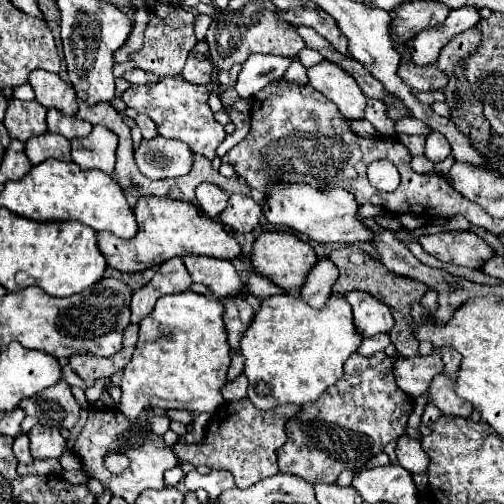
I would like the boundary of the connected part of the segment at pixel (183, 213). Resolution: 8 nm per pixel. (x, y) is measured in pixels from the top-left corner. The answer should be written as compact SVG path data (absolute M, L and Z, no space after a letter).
M141 197L135 205L135 217L139 223L139 233L133 239L119 239L111 233L97 235L99 249L107 259L107 265L117 271L145 271L149 267L161 265L171 257L185 255L203 255L229 261L241 257L241 245L235 241L235 237L225 231L217 219L203 217L193 203L177 201L171 197Z

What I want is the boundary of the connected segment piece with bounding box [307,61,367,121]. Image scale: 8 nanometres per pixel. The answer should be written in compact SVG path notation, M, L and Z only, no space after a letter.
M321 61L309 67L307 75L309 75L309 85L315 87L315 91L319 91L323 97L331 99L345 119L349 121L363 119L367 99L363 95L355 97L355 91L361 89L347 71L343 71L339 65L331 61Z

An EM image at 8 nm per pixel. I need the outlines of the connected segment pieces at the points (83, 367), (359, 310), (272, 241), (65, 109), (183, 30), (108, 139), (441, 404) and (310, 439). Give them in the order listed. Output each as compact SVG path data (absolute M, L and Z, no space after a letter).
M139 325L127 327L127 331L123 333L123 349L117 351L115 355L109 355L109 357L95 357L95 355L87 355L87 353L71 355L69 367L87 383L93 383L97 379L105 379L105 377L111 377L111 375L123 371L125 363L133 355L137 331L139 331Z
M351 291L345 295L345 299L353 307L355 325L363 333L363 337L387 333L393 327L395 321L391 317L391 309L385 303L377 301L373 295L367 295L363 291Z
M267 231L263 233L255 245L253 245L253 255L251 255L251 263L255 267L255 271L259 271L263 277L271 279L273 283L277 283L281 289L285 291L297 291L303 287L309 271L315 267L317 263L317 255L313 251L313 247L307 241L301 241L297 235L293 233L279 233L279 231Z
M31 71L29 85L35 91L35 101L47 109L57 109L65 115L73 115L77 111L77 97L69 83L65 83L57 73L47 71Z
M159 3L157 9L149 9L149 25L145 31L145 45L141 51L133 53L131 59L141 67L143 71L151 71L159 79L165 79L167 75L181 75L181 69L185 65L185 59L189 51L195 47L195 17L187 11L183 11L179 5L171 3Z
M93 127L93 131L83 139L71 141L71 157L83 169L99 169L107 175L113 175L117 137L105 127Z
M441 373L433 379L431 387L429 387L429 399L433 405L437 405L441 409L443 415L455 415L455 417L469 417L473 407L471 403L463 401L457 393L455 393L455 377Z
M383 351L363 357L359 353L351 355L345 363L345 375L335 385L331 385L315 403L305 403L297 415L287 421L287 441L279 447L279 469L283 473L297 475L309 483L335 483L343 469L361 469L371 457L381 453L389 441L399 439L405 433L407 419L413 413L413 399L395 385L393 359Z

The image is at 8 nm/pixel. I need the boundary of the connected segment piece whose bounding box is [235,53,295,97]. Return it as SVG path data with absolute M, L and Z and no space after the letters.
M251 55L237 77L235 91L239 97L251 97L261 91L265 85L283 77L295 58L277 57L277 55Z

